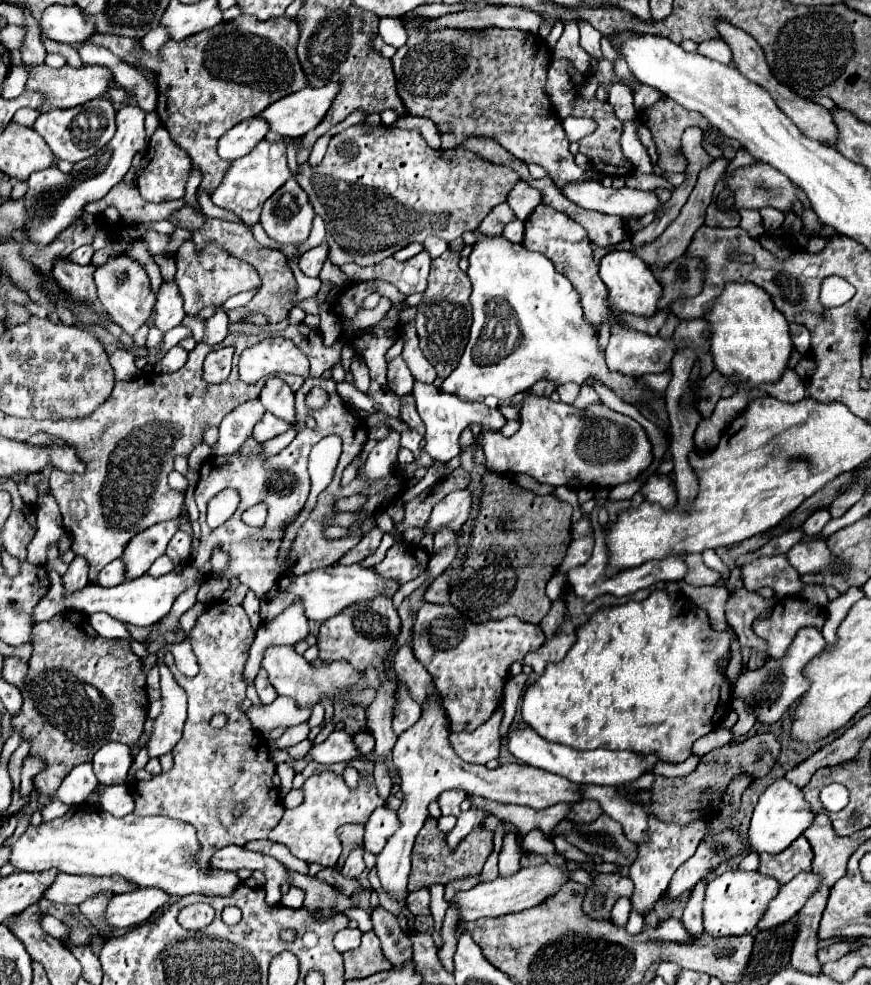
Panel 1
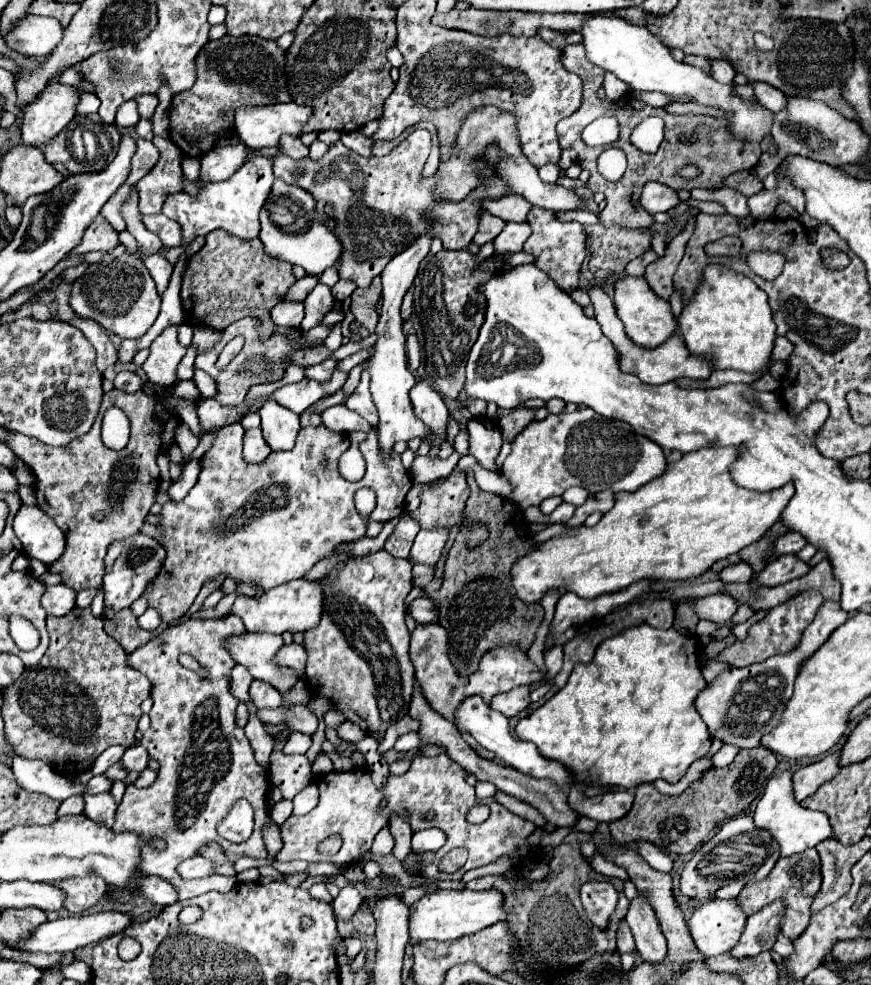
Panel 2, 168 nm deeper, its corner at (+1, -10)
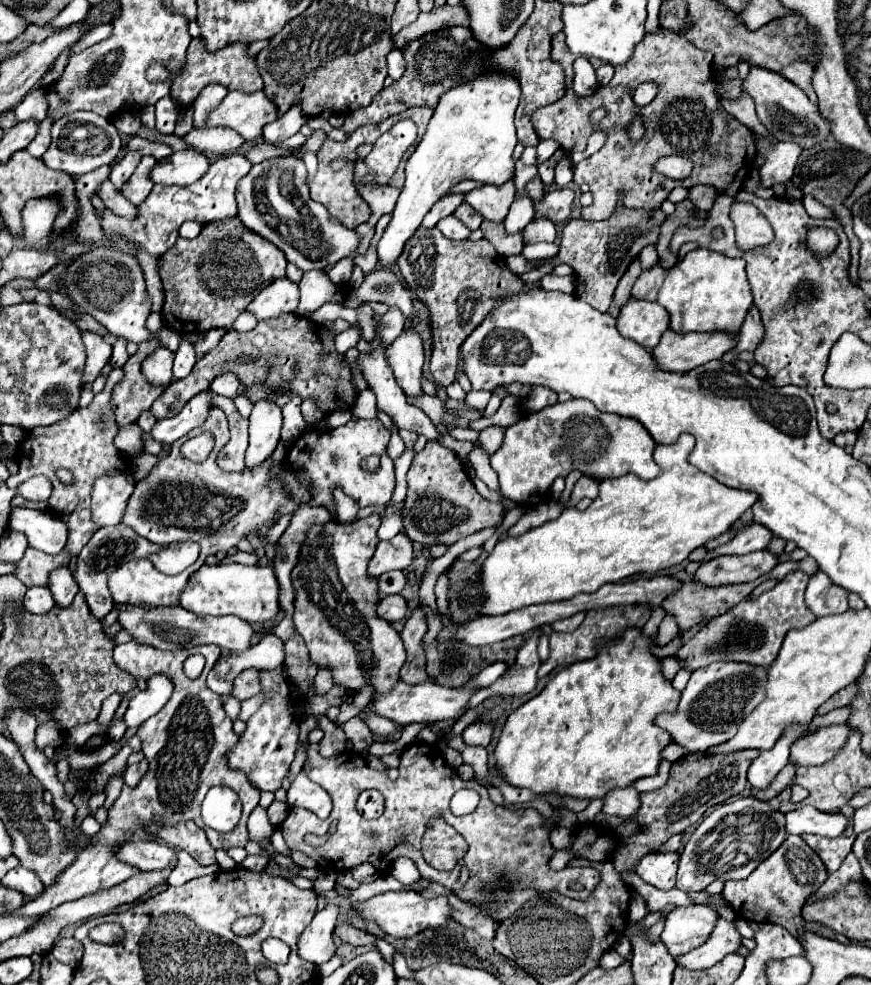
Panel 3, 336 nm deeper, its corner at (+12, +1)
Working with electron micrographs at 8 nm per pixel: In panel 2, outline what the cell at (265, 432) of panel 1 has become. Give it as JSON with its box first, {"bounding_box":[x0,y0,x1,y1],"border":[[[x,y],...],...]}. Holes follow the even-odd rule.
{"bounding_box":[244,428,270,464],"border":[[[260,428],[246,430],[246,434],[244,434],[244,460],[248,464],[258,464],[268,454],[270,454],[270,448],[262,438],[262,430]]]}

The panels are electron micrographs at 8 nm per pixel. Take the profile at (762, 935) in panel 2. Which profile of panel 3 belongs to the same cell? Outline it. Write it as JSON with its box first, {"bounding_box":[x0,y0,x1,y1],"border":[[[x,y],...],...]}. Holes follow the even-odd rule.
{"bounding_box":[675,919,741,969],"border":[[[717,919],[717,925],[709,937],[709,941],[705,941],[703,945],[699,945],[697,949],[685,953],[683,957],[677,957],[675,961],[687,969],[707,969],[711,965],[715,965],[717,961],[721,961],[725,955],[735,953],[741,947],[741,933],[735,927],[735,921],[727,921],[727,919]]]}

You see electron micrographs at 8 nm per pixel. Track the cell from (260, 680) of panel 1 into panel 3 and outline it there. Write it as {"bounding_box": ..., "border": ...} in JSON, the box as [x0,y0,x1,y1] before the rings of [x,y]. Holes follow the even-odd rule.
{"bounding_box":[233,669,261,701],"border":[[[245,669],[243,673],[237,675],[235,687],[233,687],[233,697],[239,701],[245,701],[261,691],[261,681],[259,681],[259,671],[257,669]]]}

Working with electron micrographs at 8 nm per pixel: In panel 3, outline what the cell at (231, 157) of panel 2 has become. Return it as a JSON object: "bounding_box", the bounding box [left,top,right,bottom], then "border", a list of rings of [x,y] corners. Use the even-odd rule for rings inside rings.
{"bounding_box":[151,149,211,185],"border":[[[183,149],[175,151],[167,161],[159,161],[151,171],[151,179],[163,185],[191,185],[207,173],[209,165],[211,161],[205,153]]]}

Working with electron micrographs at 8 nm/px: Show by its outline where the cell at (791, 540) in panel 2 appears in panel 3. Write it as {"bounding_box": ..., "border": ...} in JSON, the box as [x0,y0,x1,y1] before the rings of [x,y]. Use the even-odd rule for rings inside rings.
{"bounding_box":[703,523,773,561],"border":[[[755,523],[745,531],[741,531],[733,541],[717,547],[715,551],[709,551],[703,561],[711,559],[713,555],[747,555],[753,551],[761,551],[771,543],[771,539],[773,539],[773,533],[765,525]]]}

